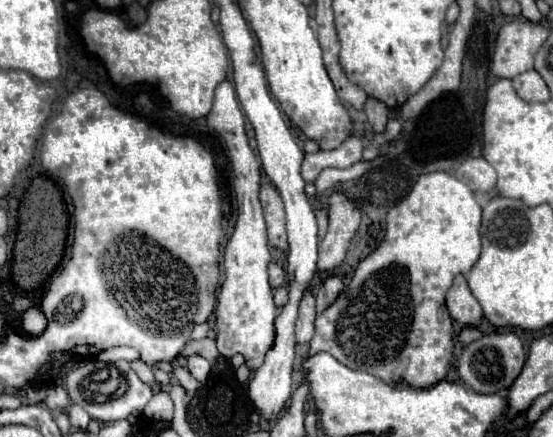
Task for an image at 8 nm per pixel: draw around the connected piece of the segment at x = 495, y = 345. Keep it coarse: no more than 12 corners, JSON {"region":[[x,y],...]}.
{"region":[[495,333],[459,357],[461,381],[503,395],[525,365],[521,339]]}

